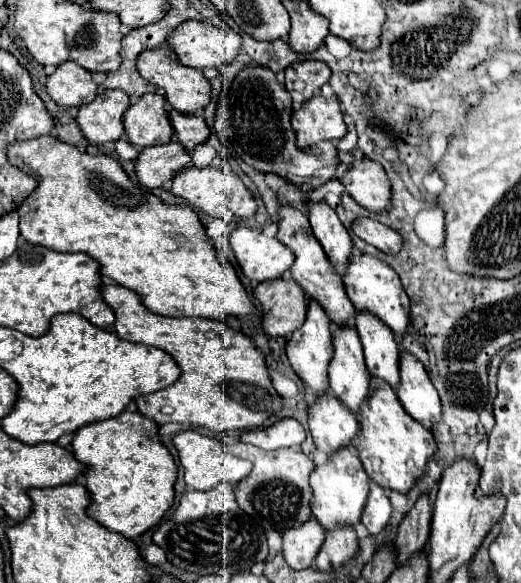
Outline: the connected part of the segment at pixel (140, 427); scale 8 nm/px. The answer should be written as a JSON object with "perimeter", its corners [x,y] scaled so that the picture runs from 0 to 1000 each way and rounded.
{"perimeter":[[[246,707],[165,727],[142,744],[138,779],[169,799],[165,837],[177,851],[173,885],[211,913],[261,923],[307,899],[334,861],[342,803],[330,779],[307,758],[303,727],[269,707]]]}

